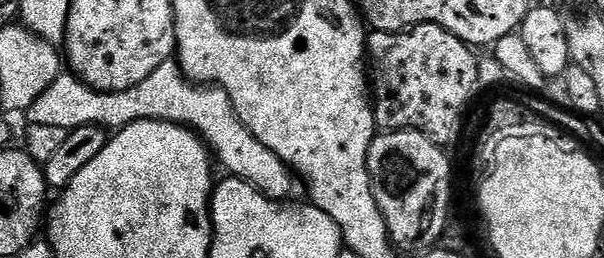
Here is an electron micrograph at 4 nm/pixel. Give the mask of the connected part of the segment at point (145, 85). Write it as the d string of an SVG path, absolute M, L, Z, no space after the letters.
M173 60L159 64L159 68L147 76L147 80L139 80L131 89L116 92L92 90L88 82L81 81L78 75L63 72L53 81L51 88L47 88L47 92L43 92L43 96L31 104L27 118L33 126L46 126L49 130L60 132L83 128L87 124L104 126L106 130L116 132L144 118L188 126L211 148L216 161L220 165L222 162L232 177L243 179L269 198L285 200L292 195L289 193L293 190L294 175L289 167L279 160L279 156L275 156L275 152L271 152L271 148L259 144L259 140L251 136L243 120L239 120L227 92L220 86L190 81Z

